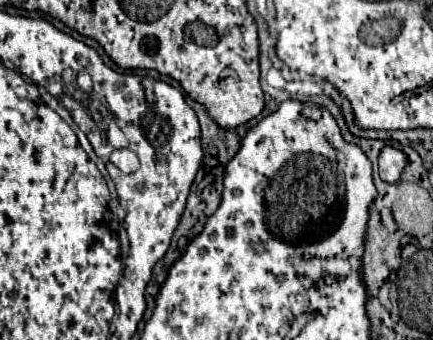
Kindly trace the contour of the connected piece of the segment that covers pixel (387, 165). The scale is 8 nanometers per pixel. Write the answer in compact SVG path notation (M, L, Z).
M386 146L378 158L378 164L380 164L380 178L388 184L394 184L400 180L400 174L406 166L406 156L400 150Z

